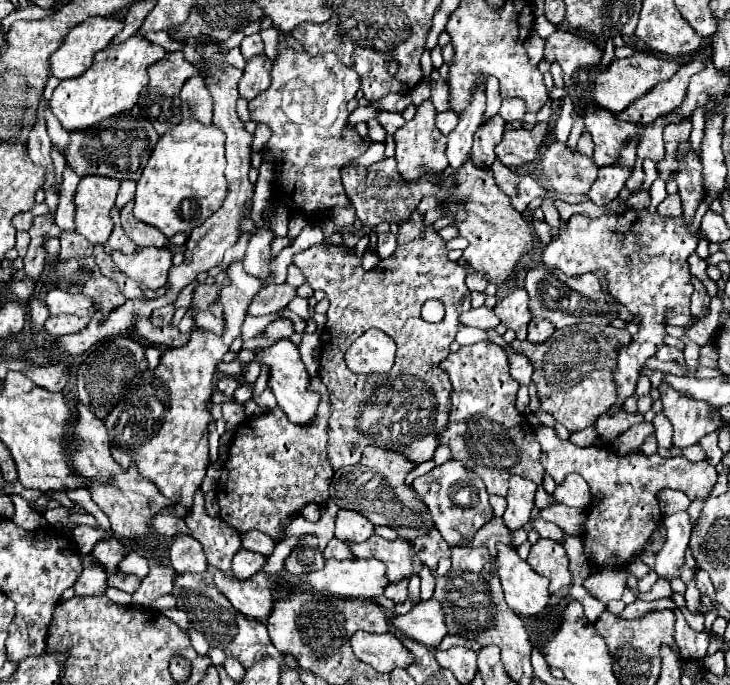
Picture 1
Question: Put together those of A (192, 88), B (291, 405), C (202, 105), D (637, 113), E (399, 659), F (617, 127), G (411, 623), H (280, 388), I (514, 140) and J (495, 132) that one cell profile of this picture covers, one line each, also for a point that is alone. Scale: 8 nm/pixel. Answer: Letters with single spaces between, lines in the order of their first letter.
A C
B H
D
E
F
G
I
J

